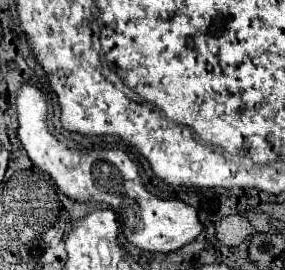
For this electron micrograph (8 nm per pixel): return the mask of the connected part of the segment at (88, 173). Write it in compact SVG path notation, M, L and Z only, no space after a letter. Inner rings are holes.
M31 83L19 87L17 97L17 115L19 115L19 139L29 153L33 165L50 175L63 195L79 203L101 203L109 205L117 213L121 233L125 239L143 249L157 253L171 253L187 245L193 237L201 233L201 221L197 209L173 199L161 201L159 197L147 193L139 177L137 165L121 149L103 149L99 153L75 153L67 145L59 143L51 131L51 115L47 107L47 97Z

